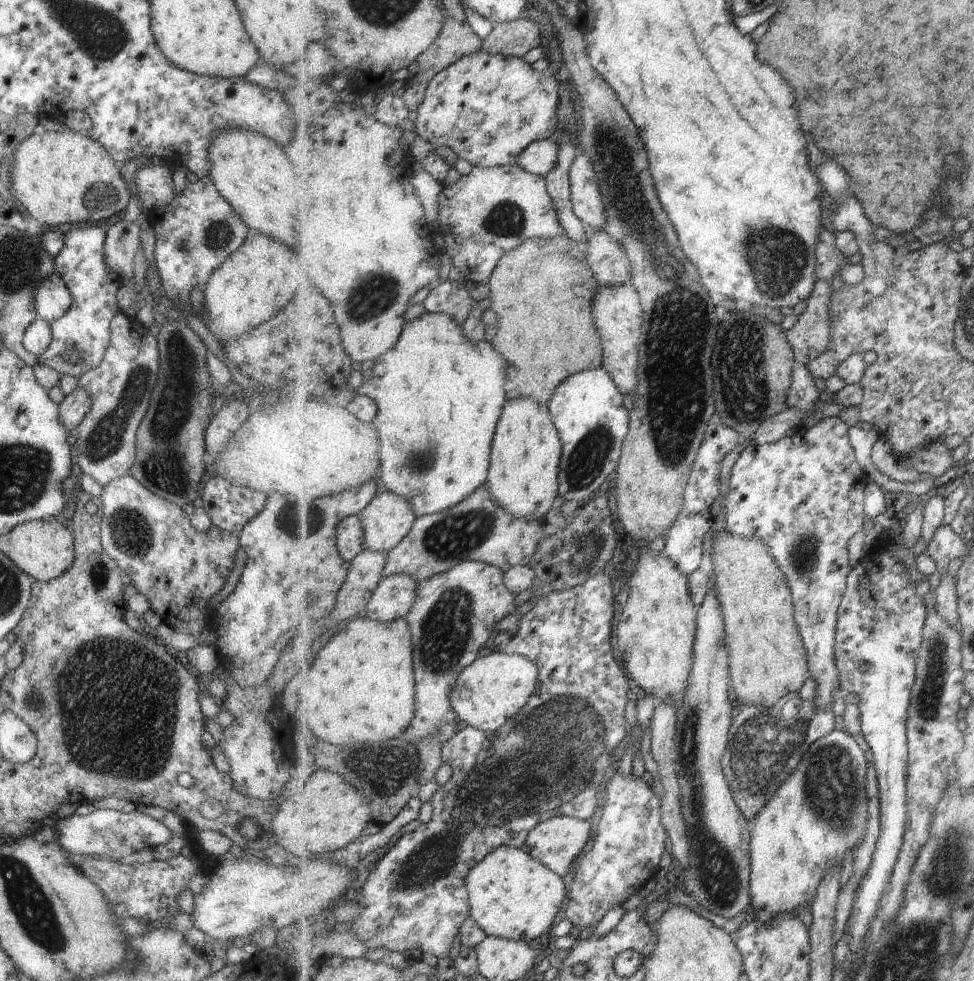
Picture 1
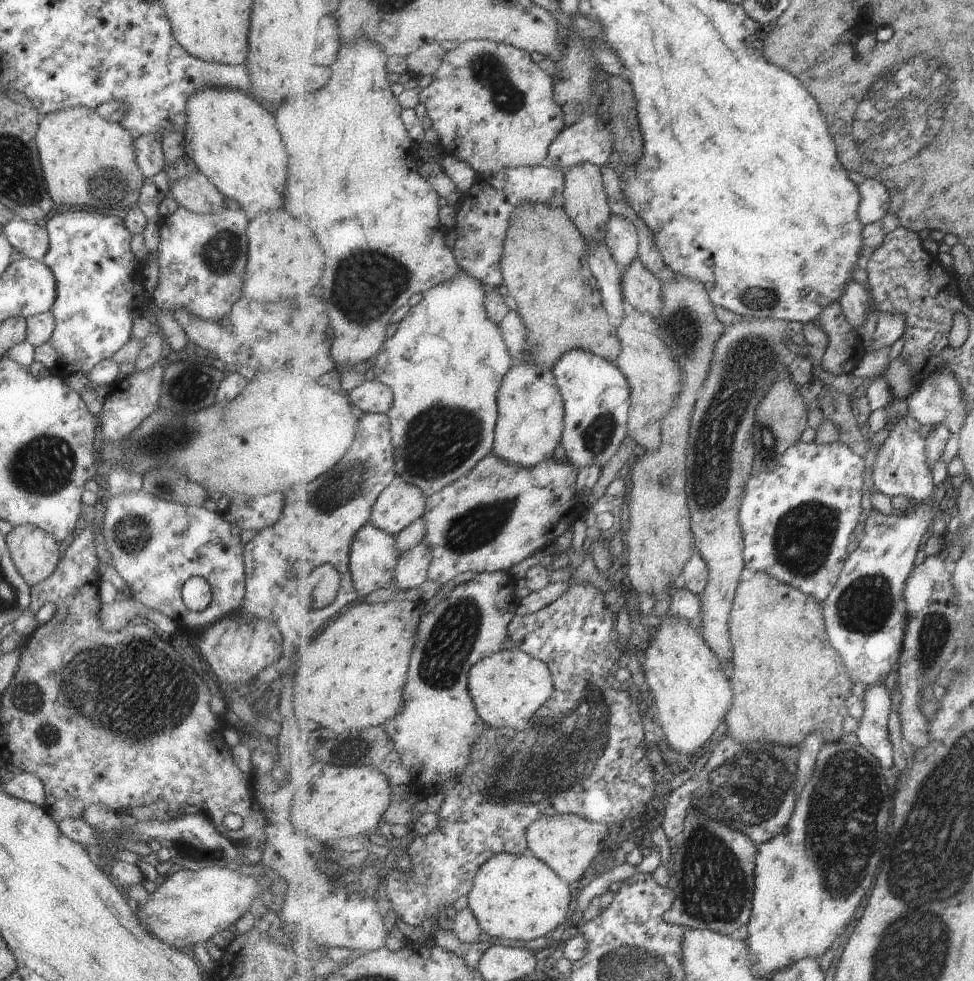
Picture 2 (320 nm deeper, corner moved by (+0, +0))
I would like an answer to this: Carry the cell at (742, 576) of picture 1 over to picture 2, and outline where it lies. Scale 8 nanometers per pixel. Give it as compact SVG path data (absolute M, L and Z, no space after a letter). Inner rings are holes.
M756 572L748 581L741 581L737 591L736 603L733 605L733 612L730 619L730 632L733 637L733 650L735 662L735 672L731 679L734 690L734 700L732 710L726 716L724 726L729 726L731 736L741 742L761 741L762 743L775 743L778 745L785 745L786 747L797 747L804 744L805 739L812 733L822 731L827 744L838 743L844 740L843 734L843 720L849 716L849 708L847 708L847 698L851 696L853 690L853 679L848 673L848 669L844 665L841 653L831 644L828 628L826 627L826 620L824 615L824 605L817 602L814 596L805 594L794 586L783 584L776 578L773 578L769 573Z

